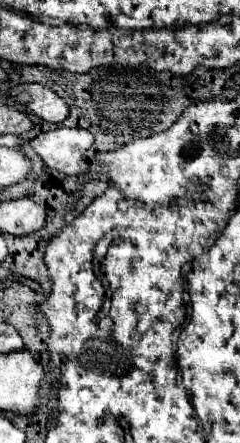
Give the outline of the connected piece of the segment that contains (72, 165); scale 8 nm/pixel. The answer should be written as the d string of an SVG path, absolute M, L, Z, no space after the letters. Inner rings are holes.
M56 128L38 134L30 140L36 154L42 156L48 168L62 174L84 174L88 172L86 152L94 146L94 136L84 128Z

